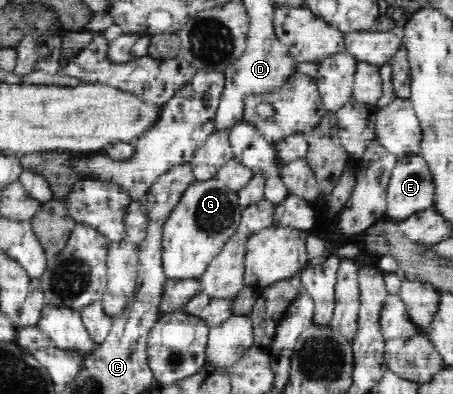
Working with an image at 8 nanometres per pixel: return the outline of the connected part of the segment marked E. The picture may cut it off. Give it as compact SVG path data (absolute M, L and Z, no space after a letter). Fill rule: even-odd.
M421 155L396 159L386 196L386 218L393 221L433 206L431 172Z

